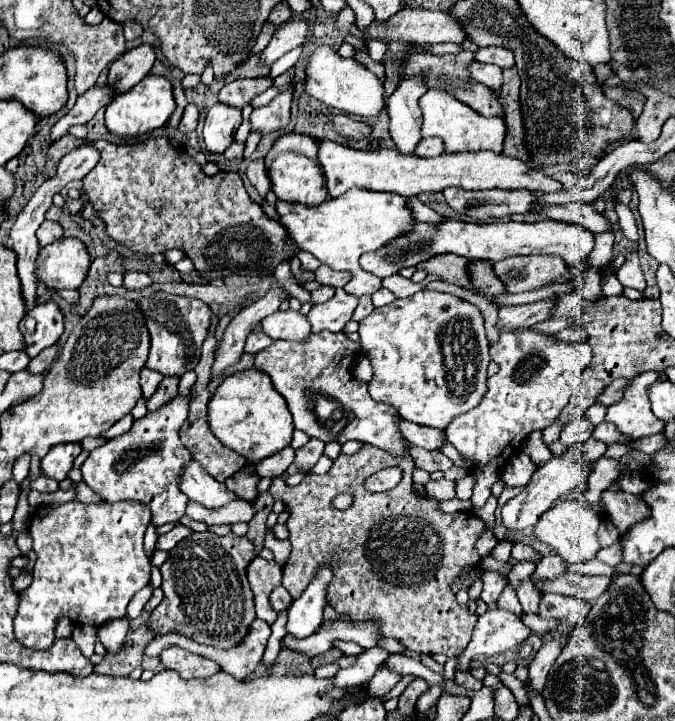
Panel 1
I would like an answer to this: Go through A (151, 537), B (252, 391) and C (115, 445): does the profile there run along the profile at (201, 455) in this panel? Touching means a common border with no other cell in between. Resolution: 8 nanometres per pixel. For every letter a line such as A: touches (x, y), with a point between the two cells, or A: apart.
A: apart
B: touches (219, 439)
C: touches (182, 426)

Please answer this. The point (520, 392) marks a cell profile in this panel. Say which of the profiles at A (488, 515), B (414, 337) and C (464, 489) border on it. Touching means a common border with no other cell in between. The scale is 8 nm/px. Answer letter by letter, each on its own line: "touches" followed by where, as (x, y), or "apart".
A: touches (483, 505)
B: touches (469, 409)
C: touches (473, 483)

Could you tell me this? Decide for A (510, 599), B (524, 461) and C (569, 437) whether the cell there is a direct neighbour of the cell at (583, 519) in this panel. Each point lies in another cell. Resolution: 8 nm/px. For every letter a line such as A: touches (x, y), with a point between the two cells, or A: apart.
A: apart
B: apart
C: apart

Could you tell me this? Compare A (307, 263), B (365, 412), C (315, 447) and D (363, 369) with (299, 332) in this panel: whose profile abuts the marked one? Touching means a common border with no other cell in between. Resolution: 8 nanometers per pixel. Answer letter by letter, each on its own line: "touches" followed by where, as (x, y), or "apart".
A: apart
B: touches (293, 340)
C: apart
D: apart

